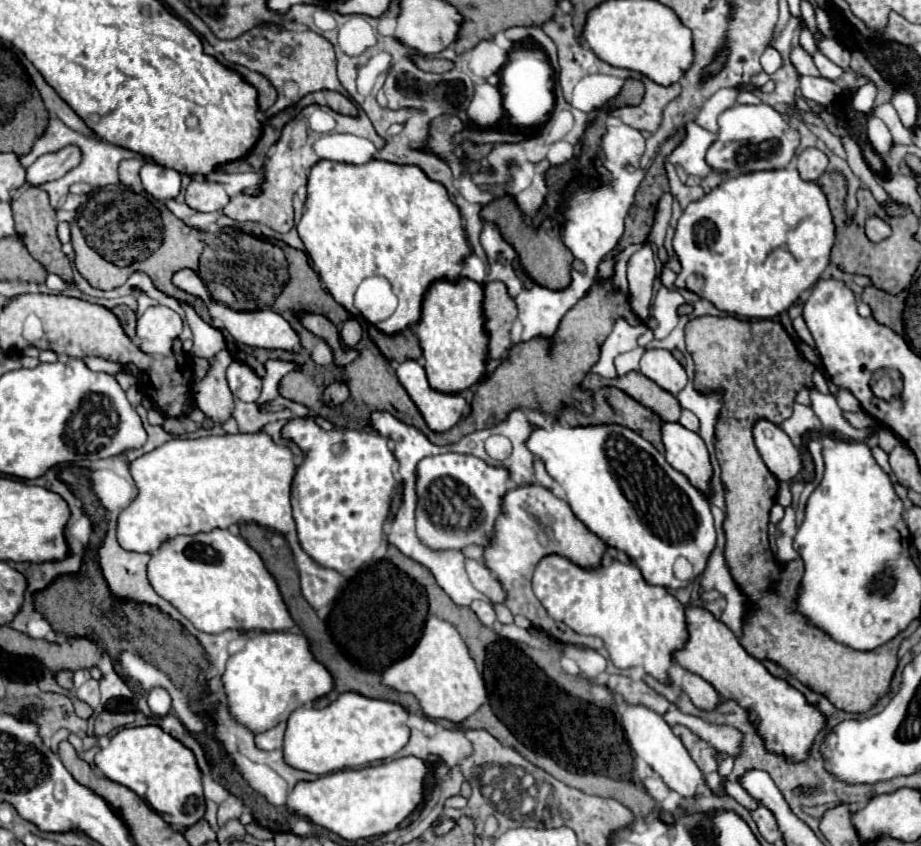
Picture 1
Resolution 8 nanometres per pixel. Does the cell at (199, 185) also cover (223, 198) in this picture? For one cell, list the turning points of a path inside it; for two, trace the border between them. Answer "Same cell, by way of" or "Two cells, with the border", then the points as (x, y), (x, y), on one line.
Same cell, by way of (211, 194)

